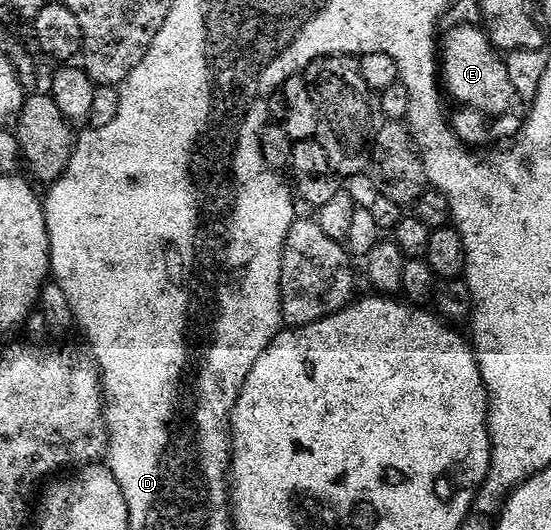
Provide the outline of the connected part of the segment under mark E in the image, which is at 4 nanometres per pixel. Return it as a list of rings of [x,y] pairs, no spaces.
[[[476,24],[457,25],[442,38],[439,68],[444,90],[457,101],[487,113],[489,117],[514,110],[517,96],[511,85],[504,60],[498,55],[487,34]]]

